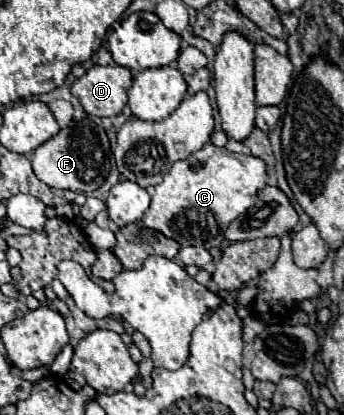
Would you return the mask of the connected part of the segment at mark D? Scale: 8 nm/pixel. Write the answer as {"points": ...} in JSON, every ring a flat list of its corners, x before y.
{"points":[[95,65,73,83,71,93,89,115,113,117,123,111,131,81,133,77,127,67]]}

